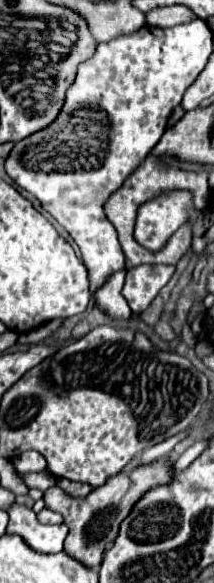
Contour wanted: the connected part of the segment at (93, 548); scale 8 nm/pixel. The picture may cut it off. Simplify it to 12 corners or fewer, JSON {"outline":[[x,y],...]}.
{"outline":[[171,461],[117,473],[83,499],[57,485],[47,509],[69,525],[65,549],[99,565],[107,543],[151,485],[173,477]]}

